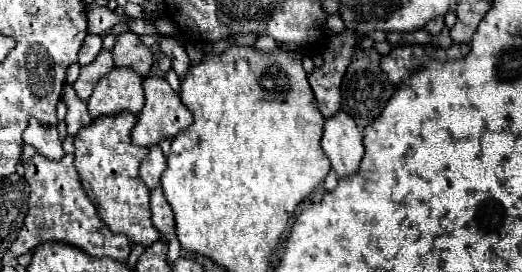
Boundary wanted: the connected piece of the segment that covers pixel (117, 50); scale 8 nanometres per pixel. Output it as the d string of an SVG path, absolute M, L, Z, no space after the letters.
M133 31L117 35L117 43L111 49L117 67L135 67L141 77L147 77L153 65L153 53L143 45L141 37Z

